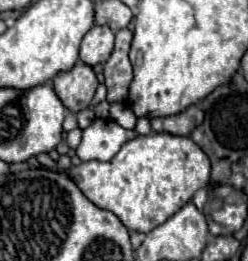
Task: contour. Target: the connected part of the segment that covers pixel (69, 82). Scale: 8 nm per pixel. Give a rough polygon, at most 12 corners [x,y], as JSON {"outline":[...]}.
{"outline":[[77,62],[53,78],[65,108],[79,112],[91,106],[97,76]]}

